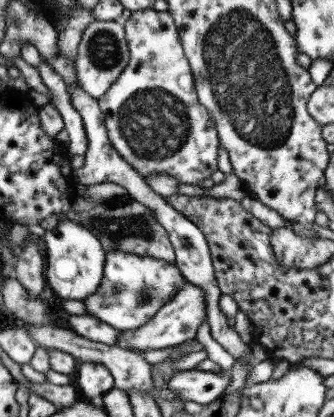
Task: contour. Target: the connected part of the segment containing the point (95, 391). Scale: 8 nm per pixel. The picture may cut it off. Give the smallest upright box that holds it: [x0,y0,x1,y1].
[77,362,115,401]

